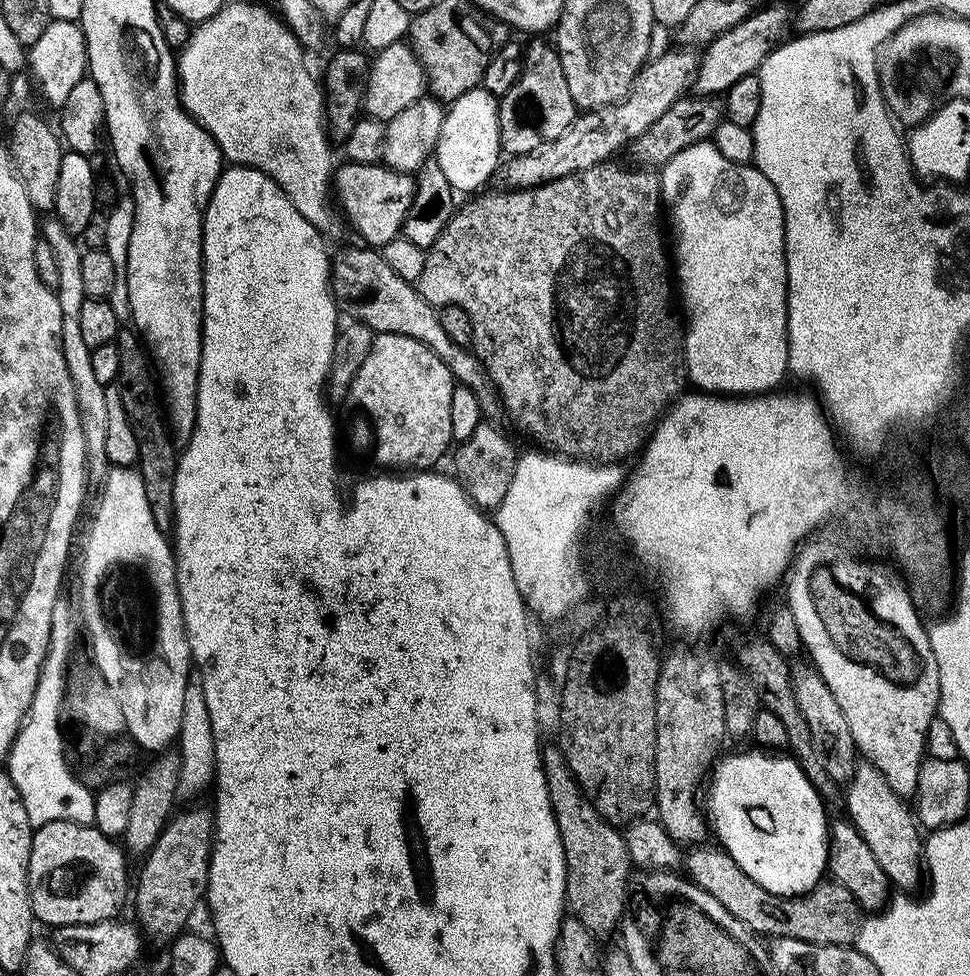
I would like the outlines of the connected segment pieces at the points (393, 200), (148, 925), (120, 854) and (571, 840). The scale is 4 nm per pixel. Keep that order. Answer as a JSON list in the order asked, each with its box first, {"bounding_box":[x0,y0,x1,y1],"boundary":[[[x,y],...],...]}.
[{"bounding_box":[334,162,417,250],"boundary":[[[344,162],[334,172],[334,200],[347,223],[361,236],[365,245],[379,250],[383,244],[401,235],[404,220],[412,211],[417,181],[407,172],[396,172],[383,163]]]},{"bounding_box":[134,808,214,941],"boundary":[[[188,808],[185,812],[177,811],[162,830],[158,842],[143,857],[144,865],[140,868],[140,877],[134,880],[134,896],[136,892],[135,923],[142,929],[145,937],[153,936],[156,940],[171,941],[181,935],[189,927],[188,919],[196,907],[201,907],[208,891],[208,871],[212,857],[212,841],[214,839],[214,816],[204,808]]]},{"bounding_box":[28,820,130,929],"boundary":[[[55,820],[49,824],[39,825],[32,834],[32,849],[28,863],[28,897],[32,900],[32,914],[37,921],[52,924],[53,929],[62,927],[63,924],[97,924],[103,920],[113,919],[116,912],[124,904],[124,895],[130,892],[130,876],[128,880],[128,864],[124,861],[126,852],[115,839],[103,836],[92,824],[77,824],[74,820]]]},{"bounding_box":[542,747,634,938],"boundary":[[[545,747],[542,752],[542,759],[544,777],[548,783],[550,806],[554,814],[554,822],[558,826],[558,834],[564,851],[564,865],[566,866],[564,899],[567,911],[578,922],[582,922],[582,926],[586,926],[586,930],[590,930],[593,937],[601,938],[600,936],[608,936],[611,932],[613,935],[619,929],[620,919],[624,916],[628,898],[628,881],[634,872],[634,865],[632,859],[628,856],[621,829],[609,824],[607,820],[603,820],[598,814],[598,810],[594,810],[592,803],[583,796],[580,784],[568,769],[566,758],[560,753],[559,747]]]}]

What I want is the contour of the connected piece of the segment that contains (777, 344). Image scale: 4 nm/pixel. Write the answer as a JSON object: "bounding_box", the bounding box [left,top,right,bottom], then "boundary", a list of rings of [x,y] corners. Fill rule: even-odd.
{"bounding_box":[659,142,789,398],"boundary":[[[711,142],[703,144],[695,144],[694,146],[686,146],[686,150],[682,150],[674,158],[670,158],[659,169],[660,178],[660,194],[662,197],[663,207],[672,215],[672,220],[676,223],[676,252],[674,248],[674,276],[678,281],[678,292],[684,295],[684,304],[682,300],[682,308],[688,311],[688,318],[686,314],[686,331],[684,334],[684,366],[686,369],[686,376],[689,381],[692,380],[697,389],[701,392],[709,394],[719,394],[722,396],[743,396],[745,398],[750,396],[759,396],[761,394],[771,393],[773,390],[779,389],[780,384],[784,380],[784,376],[789,375],[788,371],[788,275],[786,274],[786,250],[784,249],[784,211],[782,210],[782,202],[778,198],[778,190],[774,190],[774,186],[770,182],[770,178],[766,178],[758,169],[752,164],[735,164],[730,162],[730,158],[722,158],[722,154],[716,149],[716,145]]]}

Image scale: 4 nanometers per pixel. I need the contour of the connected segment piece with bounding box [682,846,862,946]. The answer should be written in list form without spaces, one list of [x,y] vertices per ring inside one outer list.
[[[692,846],[687,849],[682,860],[683,867],[688,867],[687,879],[706,890],[706,894],[718,898],[718,902],[722,902],[722,906],[726,906],[726,910],[730,910],[730,914],[734,914],[734,918],[751,931],[764,938],[789,936],[807,944],[848,946],[855,941],[860,930],[862,909],[846,886],[828,878],[800,896],[770,894],[770,890],[762,890],[762,886],[758,886],[758,882],[754,882],[754,878],[750,878],[750,874],[746,874],[746,870],[742,870],[742,866],[738,866],[738,862],[734,862],[723,848],[708,847]]]

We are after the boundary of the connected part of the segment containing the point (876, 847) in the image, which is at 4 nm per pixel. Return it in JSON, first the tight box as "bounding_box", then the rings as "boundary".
{"bounding_box":[843,762,922,890],"boundary":[[[867,762],[857,763],[852,771],[852,777],[846,781],[846,791],[843,793],[843,807],[848,807],[847,819],[866,838],[866,846],[874,853],[878,866],[886,870],[889,881],[896,884],[897,889],[912,890],[916,883],[922,880],[922,832],[913,809],[906,805],[905,797],[894,794],[886,778],[876,767]]]}

